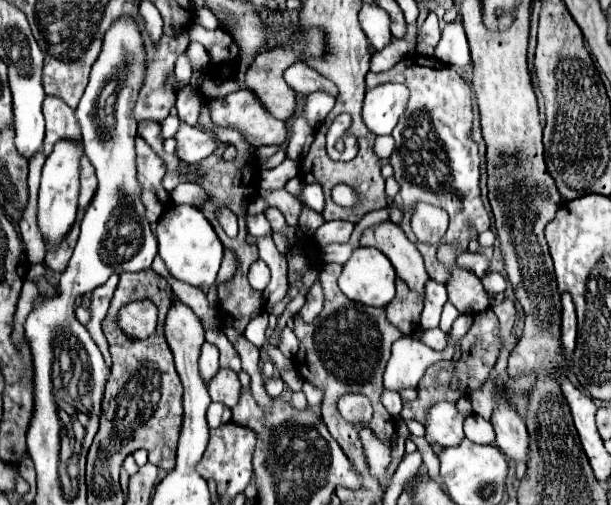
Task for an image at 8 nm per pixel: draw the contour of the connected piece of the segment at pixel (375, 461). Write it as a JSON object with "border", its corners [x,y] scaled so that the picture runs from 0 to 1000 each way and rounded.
{"border":[[[596,846],[589,853],[589,873],[596,885],[596,901],[599,901],[606,941],[615,945],[622,964],[632,968],[642,952],[642,941],[635,937],[635,921],[642,917],[642,881],[619,869],[606,846]]]}

